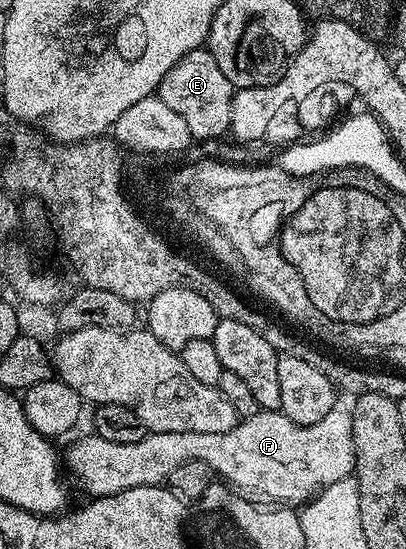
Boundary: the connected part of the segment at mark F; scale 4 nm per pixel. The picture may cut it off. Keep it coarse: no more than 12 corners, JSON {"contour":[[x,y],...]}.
{"contour":[[281,411],[228,433],[64,451],[90,497],[165,484],[204,461],[247,503],[302,505],[355,474],[352,417]]}

